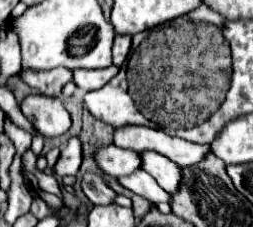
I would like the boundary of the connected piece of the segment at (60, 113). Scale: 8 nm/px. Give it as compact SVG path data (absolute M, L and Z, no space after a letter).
M27 95L21 111L43 137L59 137L71 127L71 117L59 97Z

